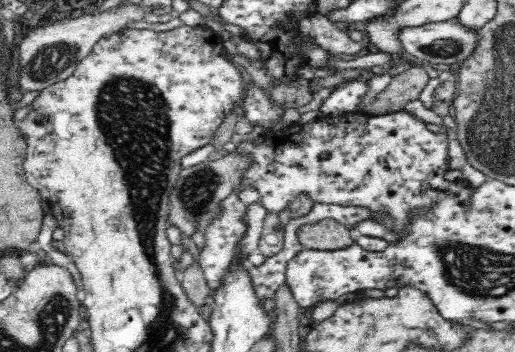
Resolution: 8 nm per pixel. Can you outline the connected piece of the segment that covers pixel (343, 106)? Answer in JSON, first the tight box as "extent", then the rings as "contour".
{"extent":[319,76,368,116],"contour":[[[368,76],[335,86],[335,91],[323,99],[319,112],[323,116],[355,112],[355,107],[367,92],[367,81]]]}

